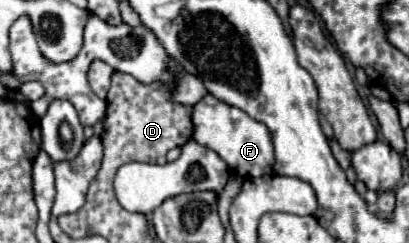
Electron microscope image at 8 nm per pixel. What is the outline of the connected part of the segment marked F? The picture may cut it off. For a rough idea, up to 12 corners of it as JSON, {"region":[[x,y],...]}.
{"region":[[213,98],[193,106],[193,140],[243,178],[271,172],[267,126]]}

